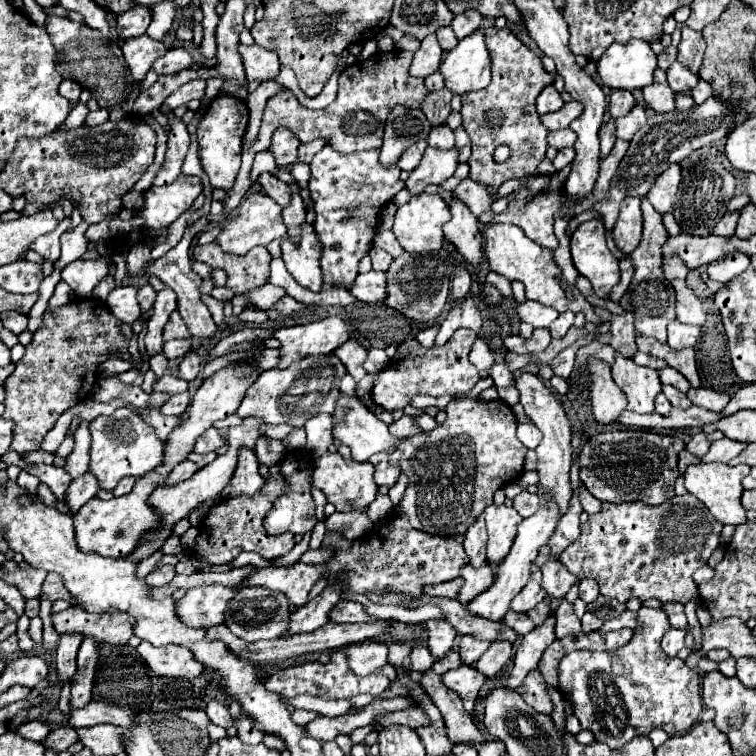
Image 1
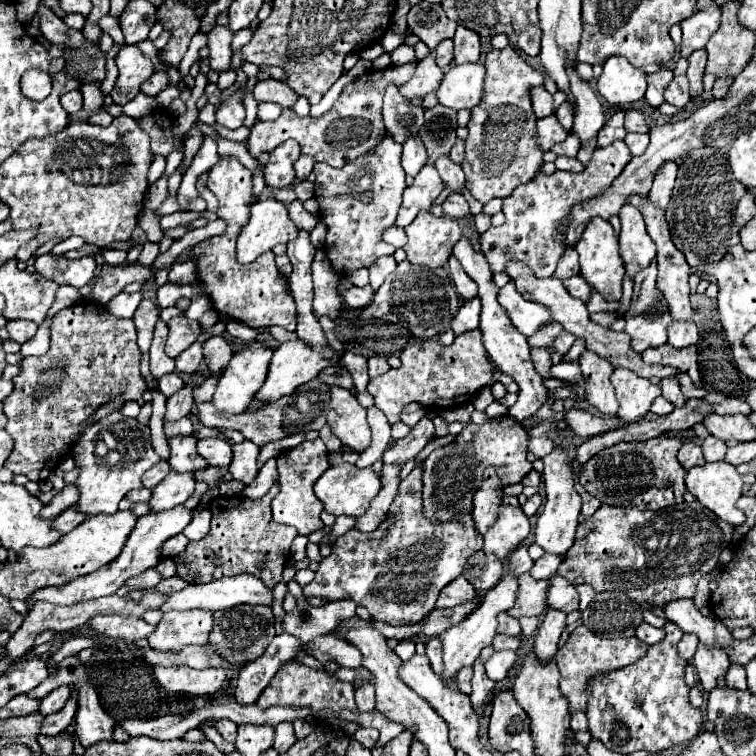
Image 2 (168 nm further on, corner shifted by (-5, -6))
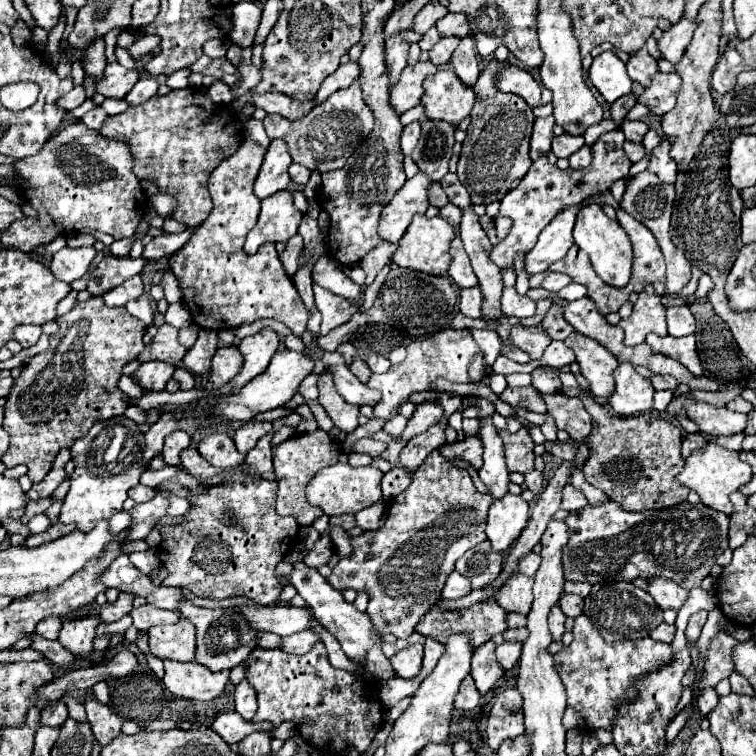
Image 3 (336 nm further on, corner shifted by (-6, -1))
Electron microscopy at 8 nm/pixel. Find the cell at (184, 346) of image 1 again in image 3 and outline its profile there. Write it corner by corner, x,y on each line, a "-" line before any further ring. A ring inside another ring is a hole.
200,329
198,339
192,349
182,359
182,367
186,367
194,375
204,375
210,371
210,359
218,349
218,331
204,331

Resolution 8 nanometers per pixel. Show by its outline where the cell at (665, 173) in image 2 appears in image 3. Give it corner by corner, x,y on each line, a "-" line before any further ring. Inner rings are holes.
662,141
654,151
652,151
652,159
648,163
648,171
656,173
660,181
664,183
674,183
676,181
676,161
670,157
670,143

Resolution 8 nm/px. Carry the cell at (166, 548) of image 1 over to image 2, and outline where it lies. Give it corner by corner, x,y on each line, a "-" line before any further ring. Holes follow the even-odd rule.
171,558
162,559
155,568
163,579
168,579
176,573
176,564

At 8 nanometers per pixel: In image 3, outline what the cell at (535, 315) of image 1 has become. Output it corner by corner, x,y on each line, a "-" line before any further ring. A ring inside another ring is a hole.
504,287
504,291
502,291
502,311
504,311
504,315
532,317
536,313
536,303
526,295
518,295
514,287

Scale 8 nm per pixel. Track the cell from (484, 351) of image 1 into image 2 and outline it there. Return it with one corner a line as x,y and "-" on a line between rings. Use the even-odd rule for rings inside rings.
477,298
465,302
465,304
459,308
459,312
457,312
457,316
453,318
453,322
451,322
451,328
453,328
455,336
459,336
459,334
463,334
463,332
467,332
467,330
479,328
479,312
481,312
481,302
479,302

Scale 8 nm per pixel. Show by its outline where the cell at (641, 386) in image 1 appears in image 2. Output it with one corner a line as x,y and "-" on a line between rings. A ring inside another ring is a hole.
615,368
611,382
617,392
619,412
617,416
623,422
637,422
649,412
653,400
661,394
657,384
651,384
647,378
639,378
627,368

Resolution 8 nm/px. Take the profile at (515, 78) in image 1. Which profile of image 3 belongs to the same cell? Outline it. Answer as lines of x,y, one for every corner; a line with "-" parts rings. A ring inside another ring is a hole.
490,61
486,69
480,73
474,93
476,103
470,113
472,121
468,125
466,141
462,143
462,153
458,161
458,177
470,193
472,203
488,205
492,201
500,201
508,191
512,191
522,177
528,173
530,159
530,135
532,135
532,107
524,103
518,95
500,93
496,87
496,71
500,67
508,67
510,61

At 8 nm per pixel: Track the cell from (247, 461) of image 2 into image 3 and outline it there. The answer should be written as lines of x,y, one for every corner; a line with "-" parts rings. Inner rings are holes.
266,421
266,423
248,423
248,425
240,427
240,429
236,431
236,435
234,435
234,443
236,443
238,451
246,455
246,453
256,445
256,441
258,441
262,435
266,435
270,429
272,429
272,425
270,425
268,421

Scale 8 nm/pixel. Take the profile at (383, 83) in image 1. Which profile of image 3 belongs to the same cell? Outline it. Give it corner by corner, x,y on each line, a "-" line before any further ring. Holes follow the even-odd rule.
354,81
350,87
338,89
324,103
316,105
308,115
296,121
288,121
282,115
266,115
264,127
270,139
282,137
290,145
290,155
294,163
322,173
344,167
348,155
370,135
374,127
374,115
362,99
362,87

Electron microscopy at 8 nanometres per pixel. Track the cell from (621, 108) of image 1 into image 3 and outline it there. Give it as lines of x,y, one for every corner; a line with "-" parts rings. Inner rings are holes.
624,121
622,125
620,125
620,129
622,129
622,133
626,135
626,139
632,139
632,141
642,141
642,137
648,133
648,125
644,123
644,121

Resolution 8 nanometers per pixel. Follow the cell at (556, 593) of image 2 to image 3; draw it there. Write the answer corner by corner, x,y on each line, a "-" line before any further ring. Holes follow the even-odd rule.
562,593
560,597
560,609
564,611
566,617
578,617
582,613
584,607
584,599
580,595
572,595
572,593

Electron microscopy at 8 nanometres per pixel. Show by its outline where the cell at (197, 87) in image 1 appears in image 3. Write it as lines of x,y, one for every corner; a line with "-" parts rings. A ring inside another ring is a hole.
216,81
212,87
208,87
208,97
216,103
216,105
230,105
232,103
232,93
230,87
222,81

